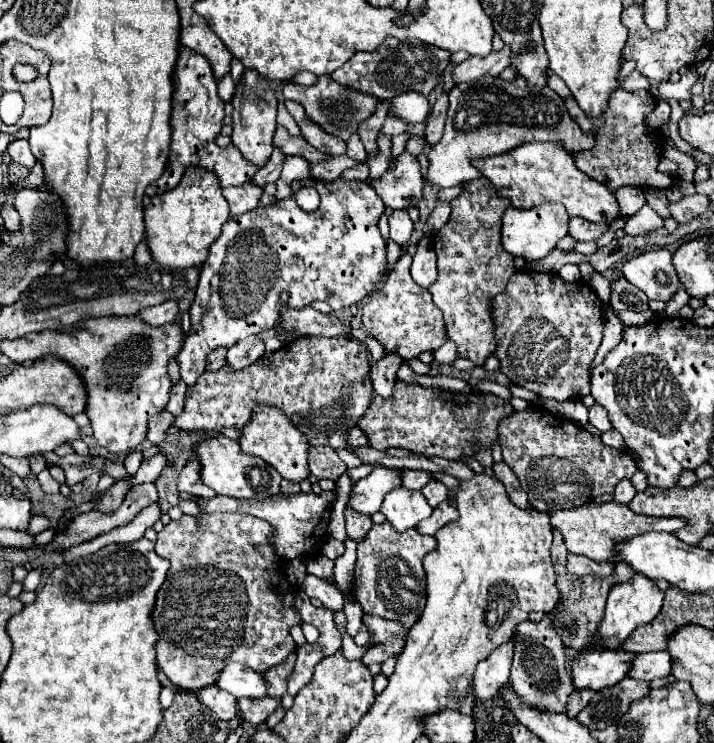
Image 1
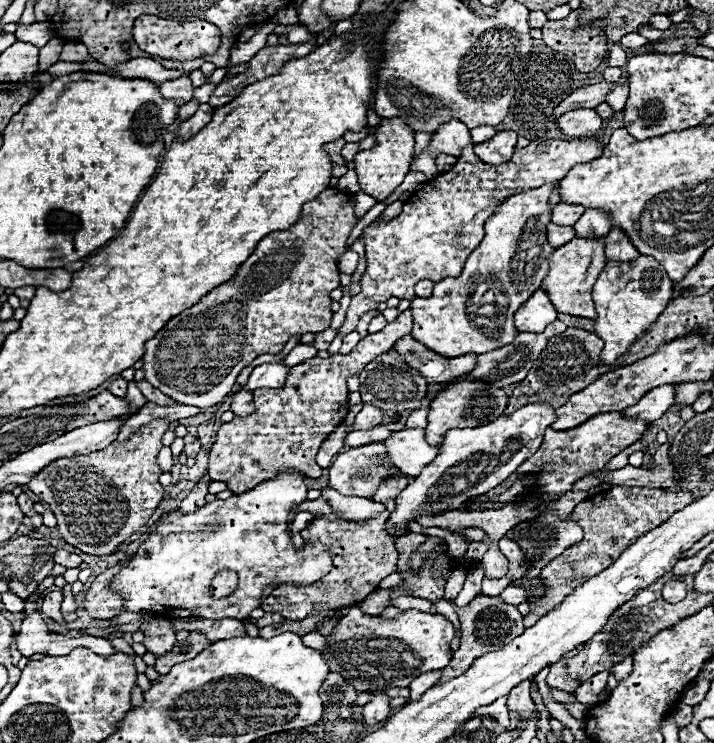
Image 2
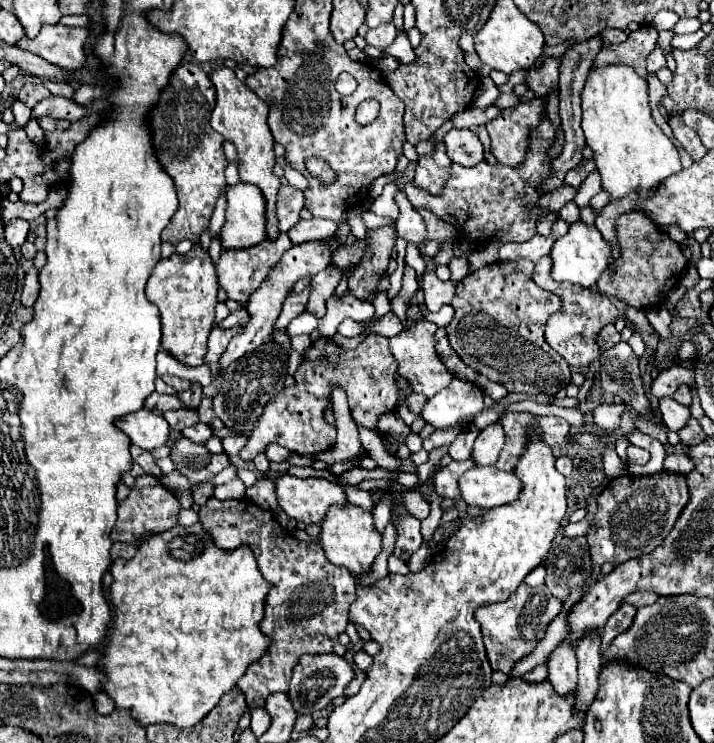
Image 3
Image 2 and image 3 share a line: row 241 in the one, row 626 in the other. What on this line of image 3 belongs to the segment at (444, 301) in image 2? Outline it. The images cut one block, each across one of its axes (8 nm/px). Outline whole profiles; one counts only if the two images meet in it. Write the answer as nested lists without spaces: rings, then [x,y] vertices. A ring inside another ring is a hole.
[[[518,586],[518,590],[504,602],[496,602],[490,606],[482,606],[476,610],[476,620],[482,624],[482,638],[486,646],[488,660],[494,670],[510,674],[512,666],[530,654],[536,644],[544,638],[546,626],[560,614],[562,602],[548,594],[546,586],[532,588],[532,586]]]

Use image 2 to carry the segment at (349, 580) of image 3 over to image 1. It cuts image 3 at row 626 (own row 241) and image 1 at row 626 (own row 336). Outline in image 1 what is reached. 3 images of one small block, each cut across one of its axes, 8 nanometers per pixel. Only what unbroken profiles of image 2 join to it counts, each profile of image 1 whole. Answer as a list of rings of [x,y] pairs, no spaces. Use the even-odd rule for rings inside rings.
[[[246,514],[182,516],[180,520],[170,520],[162,528],[162,532],[158,532],[156,554],[170,562],[168,576],[166,576],[164,584],[160,586],[160,590],[156,594],[156,604],[154,604],[154,610],[152,610],[152,622],[154,622],[154,628],[160,636],[160,640],[156,642],[156,658],[158,658],[160,672],[164,672],[174,686],[178,686],[180,690],[196,690],[196,688],[204,688],[208,684],[214,684],[216,682],[216,670],[220,670],[220,666],[226,666],[228,662],[240,662],[240,664],[246,664],[248,668],[252,668],[254,672],[264,672],[270,666],[276,666],[282,660],[286,660],[288,654],[294,650],[290,626],[302,624],[302,618],[294,610],[296,588],[286,580],[286,576],[280,570],[280,560],[276,558],[276,554],[272,554],[272,548],[268,546],[268,522],[254,518],[254,516],[246,516]]]

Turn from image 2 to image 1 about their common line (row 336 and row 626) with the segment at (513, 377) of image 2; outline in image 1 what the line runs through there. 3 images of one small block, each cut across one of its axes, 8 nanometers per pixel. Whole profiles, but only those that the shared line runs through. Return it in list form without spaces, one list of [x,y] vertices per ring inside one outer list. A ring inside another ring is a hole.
[[[542,618],[540,622],[520,622],[512,634],[514,640],[514,658],[510,672],[510,686],[524,698],[524,702],[532,702],[532,706],[540,706],[542,710],[560,710],[564,712],[564,704],[572,690],[572,678],[568,678],[566,660],[564,660],[564,644],[556,638],[556,632],[550,626],[550,618]]]

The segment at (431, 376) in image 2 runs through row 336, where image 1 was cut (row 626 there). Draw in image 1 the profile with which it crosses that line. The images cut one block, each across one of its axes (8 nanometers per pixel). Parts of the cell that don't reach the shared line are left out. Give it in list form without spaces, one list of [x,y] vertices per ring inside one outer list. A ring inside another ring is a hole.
[[[388,522],[372,526],[368,538],[358,544],[358,560],[352,582],[352,594],[362,612],[396,620],[404,628],[412,628],[422,616],[426,604],[426,574],[422,568],[422,558],[432,550],[436,550],[436,538],[416,534],[414,528],[396,532],[388,526]]]

